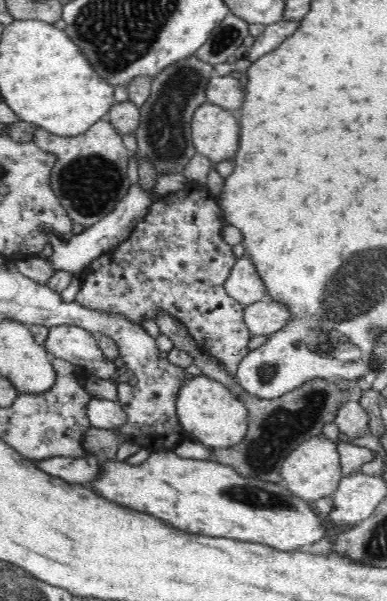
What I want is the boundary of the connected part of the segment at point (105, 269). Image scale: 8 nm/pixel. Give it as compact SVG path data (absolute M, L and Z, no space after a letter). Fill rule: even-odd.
M187 182L186 187L177 189L176 192L168 193L158 201L154 201L145 213L145 216L140 221L136 222L131 231L122 239L113 249L112 254L100 254L100 258L94 257L91 261L92 268L88 268L86 272L88 274L82 274L82 280L84 280L84 286L82 286L82 292L78 294L76 298L76 304L80 304L81 307L88 308L89 311L98 311L106 315L120 315L123 318L128 319L128 322L132 322L135 326L143 325L146 322L154 322L158 315L172 315L178 321L182 322L189 332L189 335L197 342L197 345L201 347L201 351L216 358L218 362L221 362L227 373L230 376L236 377L236 368L240 364L240 360L250 352L248 348L248 342L250 342L251 332L248 330L247 324L243 319L244 307L240 305L240 302L234 297L230 296L225 289L225 280L229 276L230 270L236 257L232 253L232 247L228 245L222 238L222 227L226 224L223 218L222 209L219 207L219 203L215 201L215 197L210 193L206 185L197 184L196 182Z

